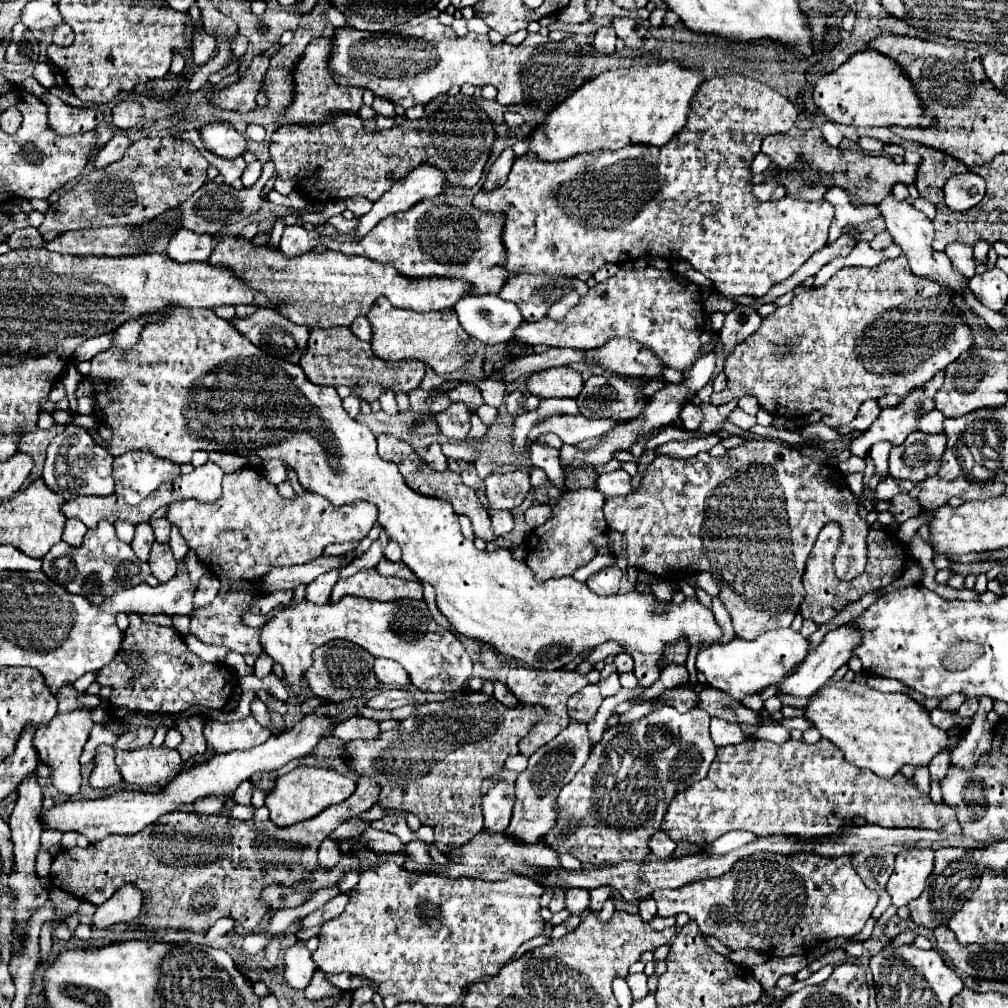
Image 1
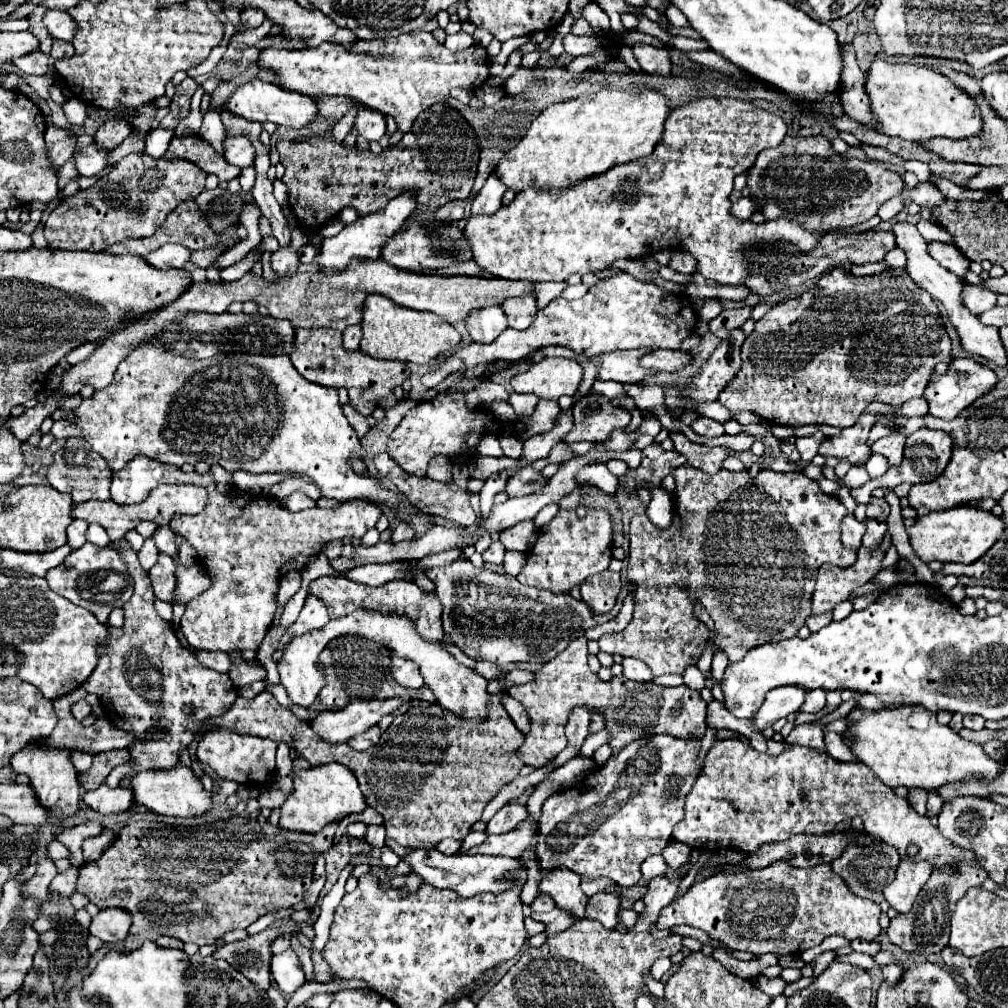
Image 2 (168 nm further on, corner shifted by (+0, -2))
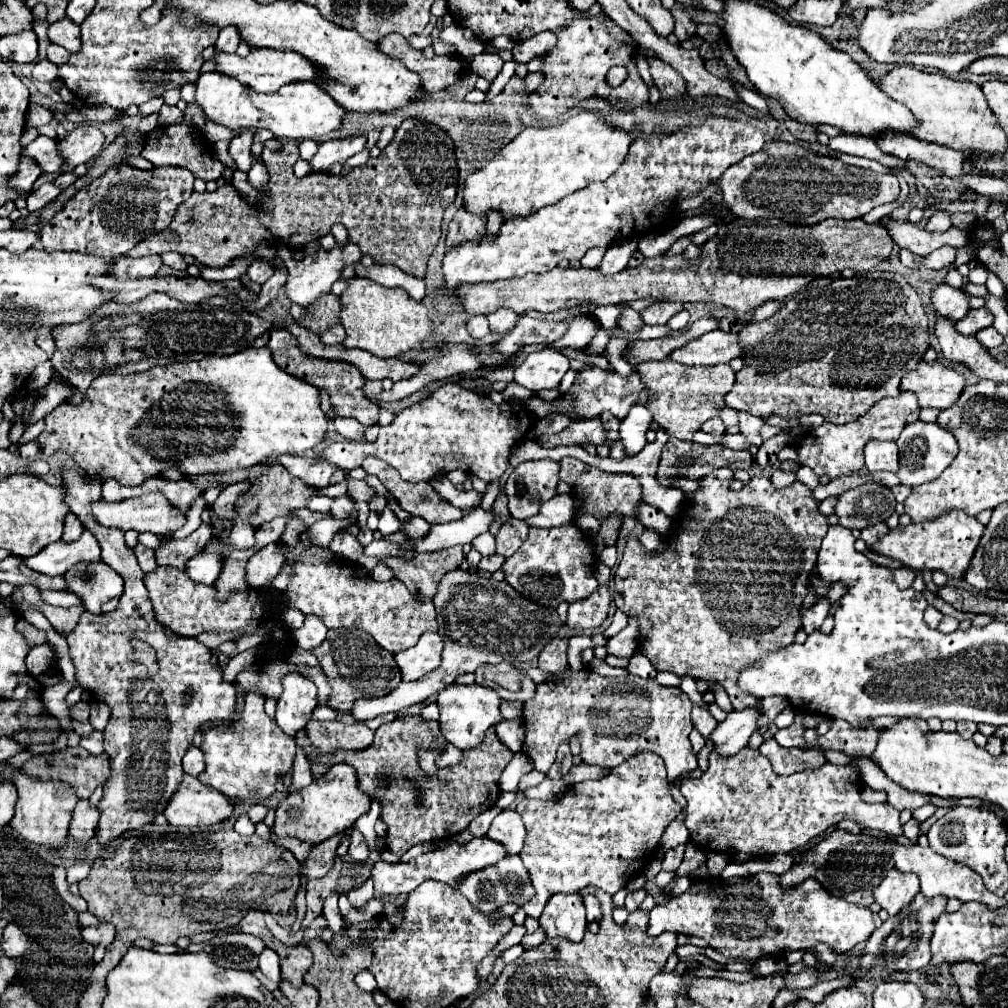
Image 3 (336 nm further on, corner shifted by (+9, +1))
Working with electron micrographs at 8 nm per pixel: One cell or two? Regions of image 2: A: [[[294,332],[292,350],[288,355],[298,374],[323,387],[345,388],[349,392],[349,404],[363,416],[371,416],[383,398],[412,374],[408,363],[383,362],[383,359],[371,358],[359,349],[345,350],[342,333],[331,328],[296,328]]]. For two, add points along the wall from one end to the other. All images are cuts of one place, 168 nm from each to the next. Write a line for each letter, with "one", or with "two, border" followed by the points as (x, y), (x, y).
A: one

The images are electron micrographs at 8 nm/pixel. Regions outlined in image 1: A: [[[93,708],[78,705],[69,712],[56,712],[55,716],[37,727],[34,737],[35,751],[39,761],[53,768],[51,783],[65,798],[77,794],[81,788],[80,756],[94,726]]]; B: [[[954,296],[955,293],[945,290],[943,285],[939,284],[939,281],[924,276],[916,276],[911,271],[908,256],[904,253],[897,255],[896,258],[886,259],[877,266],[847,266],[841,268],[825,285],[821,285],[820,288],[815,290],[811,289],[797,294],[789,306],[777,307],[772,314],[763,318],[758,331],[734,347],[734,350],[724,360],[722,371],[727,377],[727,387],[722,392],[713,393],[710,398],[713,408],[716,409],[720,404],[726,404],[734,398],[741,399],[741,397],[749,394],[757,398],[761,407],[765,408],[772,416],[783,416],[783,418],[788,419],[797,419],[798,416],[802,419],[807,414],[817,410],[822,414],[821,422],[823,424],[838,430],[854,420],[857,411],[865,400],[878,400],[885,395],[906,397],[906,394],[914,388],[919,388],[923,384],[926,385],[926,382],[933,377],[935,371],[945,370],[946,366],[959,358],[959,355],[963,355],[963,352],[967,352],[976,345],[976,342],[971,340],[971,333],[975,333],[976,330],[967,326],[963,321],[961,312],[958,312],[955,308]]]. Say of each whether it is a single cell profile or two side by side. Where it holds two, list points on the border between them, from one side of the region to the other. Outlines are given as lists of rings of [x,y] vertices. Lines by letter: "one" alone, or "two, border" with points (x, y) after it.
A: one
B: one

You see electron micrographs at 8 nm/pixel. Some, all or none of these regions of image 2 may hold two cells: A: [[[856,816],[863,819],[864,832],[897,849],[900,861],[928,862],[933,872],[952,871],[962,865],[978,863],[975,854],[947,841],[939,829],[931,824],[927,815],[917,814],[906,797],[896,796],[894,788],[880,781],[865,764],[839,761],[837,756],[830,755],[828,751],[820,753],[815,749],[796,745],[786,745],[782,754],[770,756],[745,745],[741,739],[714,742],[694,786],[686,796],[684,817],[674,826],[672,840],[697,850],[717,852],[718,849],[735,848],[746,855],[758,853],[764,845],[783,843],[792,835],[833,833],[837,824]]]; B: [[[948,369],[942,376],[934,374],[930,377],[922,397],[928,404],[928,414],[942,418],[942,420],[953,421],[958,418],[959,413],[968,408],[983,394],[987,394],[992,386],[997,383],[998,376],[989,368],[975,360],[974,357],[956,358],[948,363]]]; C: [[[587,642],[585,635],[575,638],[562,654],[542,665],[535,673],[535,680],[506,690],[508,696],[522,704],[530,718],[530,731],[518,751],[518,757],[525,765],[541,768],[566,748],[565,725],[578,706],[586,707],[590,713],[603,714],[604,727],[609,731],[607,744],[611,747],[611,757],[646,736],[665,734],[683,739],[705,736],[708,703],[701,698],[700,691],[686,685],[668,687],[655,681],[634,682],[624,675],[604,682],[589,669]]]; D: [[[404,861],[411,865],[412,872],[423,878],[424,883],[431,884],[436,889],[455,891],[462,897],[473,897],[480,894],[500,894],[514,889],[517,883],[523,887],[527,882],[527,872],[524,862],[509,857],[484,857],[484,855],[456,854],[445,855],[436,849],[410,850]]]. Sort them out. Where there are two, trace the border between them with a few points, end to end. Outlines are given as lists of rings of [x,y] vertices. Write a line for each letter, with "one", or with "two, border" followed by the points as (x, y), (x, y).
A: one
B: one
C: one
D: one

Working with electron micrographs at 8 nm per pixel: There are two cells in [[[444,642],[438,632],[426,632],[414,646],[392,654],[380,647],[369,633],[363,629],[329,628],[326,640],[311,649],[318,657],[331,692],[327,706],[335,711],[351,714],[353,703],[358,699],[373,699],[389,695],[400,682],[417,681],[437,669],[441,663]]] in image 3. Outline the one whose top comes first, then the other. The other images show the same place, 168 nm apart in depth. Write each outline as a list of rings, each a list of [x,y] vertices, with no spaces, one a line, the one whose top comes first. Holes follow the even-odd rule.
[[[329,628],[326,640],[311,649],[318,657],[331,692],[327,706],[335,711],[351,714],[358,699],[373,699],[389,695],[401,682],[400,670],[392,653],[380,647],[363,629]]]
[[[426,632],[414,646],[393,654],[400,670],[401,682],[417,681],[437,669],[441,663],[444,642],[438,632]]]

